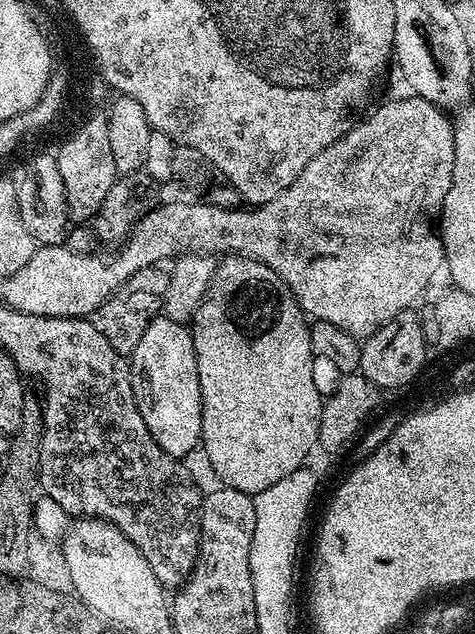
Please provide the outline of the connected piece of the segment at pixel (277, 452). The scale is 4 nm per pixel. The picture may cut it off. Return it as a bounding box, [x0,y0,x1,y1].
[192,255,324,497]

